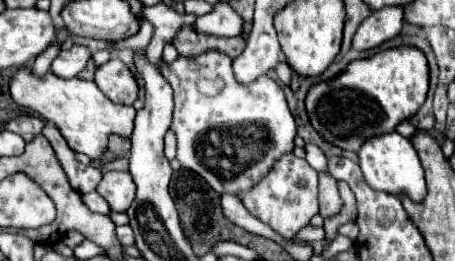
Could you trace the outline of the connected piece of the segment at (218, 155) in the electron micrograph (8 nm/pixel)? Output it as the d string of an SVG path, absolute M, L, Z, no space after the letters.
M207 50L197 56L179 56L173 62L159 60L159 68L175 94L171 130L177 136L177 160L183 168L197 172L217 194L235 194L241 198L241 194L251 190L283 154L293 152L297 124L287 106L283 88L269 76L259 78L257 84L237 84L233 80L231 58L219 50Z

